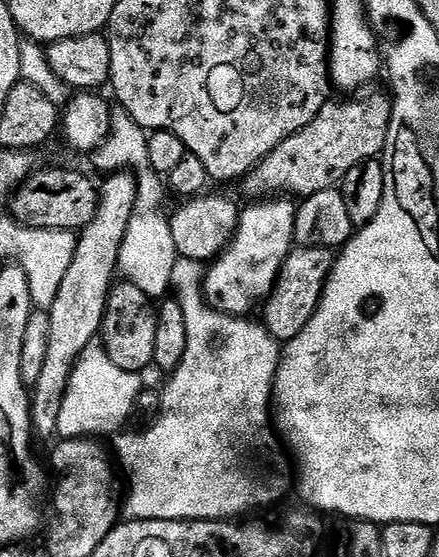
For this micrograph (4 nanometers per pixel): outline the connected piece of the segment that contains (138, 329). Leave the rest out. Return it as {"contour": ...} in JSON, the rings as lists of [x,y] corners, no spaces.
{"contour":[[[128,282],[114,283],[109,290],[109,301],[105,307],[105,317],[101,323],[99,343],[104,348],[107,358],[115,366],[128,372],[144,373],[144,368],[152,369],[155,358],[155,326],[157,308],[139,286]]]}

